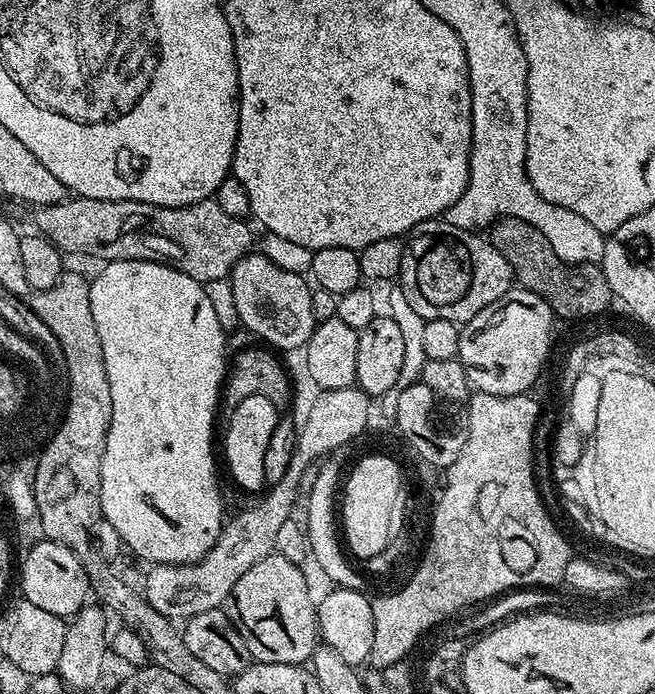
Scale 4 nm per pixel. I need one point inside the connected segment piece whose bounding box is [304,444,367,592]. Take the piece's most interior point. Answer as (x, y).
(321, 525)

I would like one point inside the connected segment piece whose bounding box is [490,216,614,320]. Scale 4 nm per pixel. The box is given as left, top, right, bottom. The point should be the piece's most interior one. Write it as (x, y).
(574, 291)

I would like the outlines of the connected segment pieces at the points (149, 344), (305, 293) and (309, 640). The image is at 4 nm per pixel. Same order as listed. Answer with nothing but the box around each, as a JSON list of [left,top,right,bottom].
[[90,260,226,565],[230,250,318,350],[226,554,318,666]]

